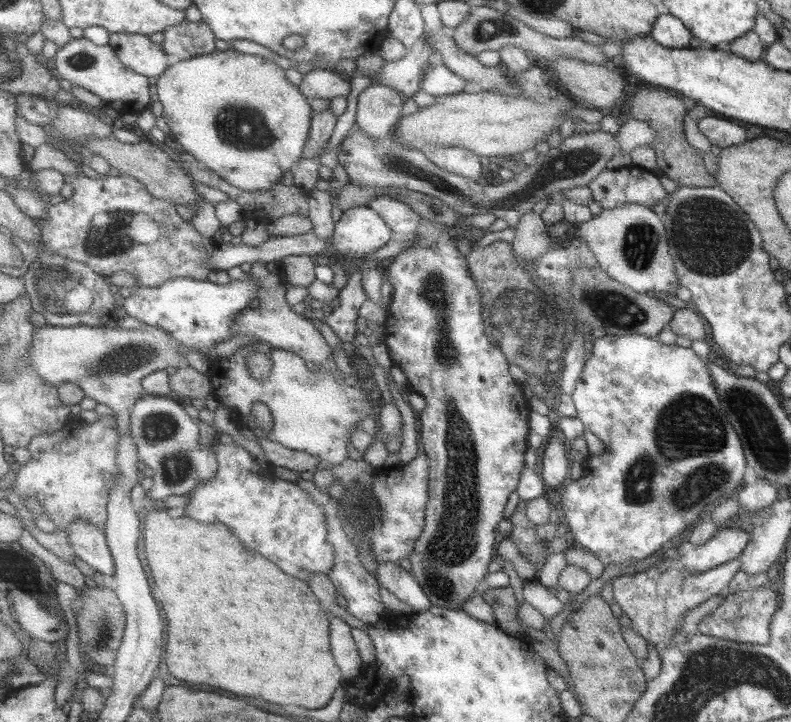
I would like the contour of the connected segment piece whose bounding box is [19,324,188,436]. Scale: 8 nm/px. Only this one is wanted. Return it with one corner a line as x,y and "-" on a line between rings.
78,324
73,326
47,325
35,329
35,345
29,349
29,357
19,361
19,368
33,366
37,374
51,382
53,386
60,386
65,382
75,382
86,392
87,397
94,398
97,403
106,405
111,412
115,413
117,430
119,435
130,434
132,413
137,402
146,395
143,386
143,379
155,371
169,367
179,369
185,365
186,347
173,338
167,330
159,326
141,326
136,329
125,329
120,327
102,327

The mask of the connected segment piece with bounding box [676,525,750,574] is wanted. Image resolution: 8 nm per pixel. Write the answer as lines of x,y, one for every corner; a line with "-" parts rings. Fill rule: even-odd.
723,525
709,541
692,546
685,538
677,542
677,557
685,572
705,572
741,554
750,534
733,526

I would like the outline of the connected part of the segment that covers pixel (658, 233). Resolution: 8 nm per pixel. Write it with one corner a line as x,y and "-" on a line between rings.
625,204
602,209
592,218
577,225
579,237
585,240
598,259
598,266
609,278
637,293
674,294
679,278
675,274
673,258
669,254
664,224
655,212
639,204

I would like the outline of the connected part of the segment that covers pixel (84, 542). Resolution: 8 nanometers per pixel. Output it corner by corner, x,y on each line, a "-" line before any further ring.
77,518
71,523
69,534
79,559
94,568
99,575
114,576
116,567
106,531
88,523
86,519

